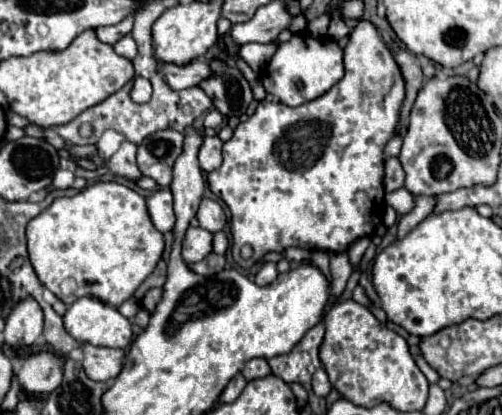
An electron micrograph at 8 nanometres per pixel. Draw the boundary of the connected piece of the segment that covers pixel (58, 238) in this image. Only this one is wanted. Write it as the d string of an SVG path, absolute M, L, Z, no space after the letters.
M94 183L74 197L58 197L26 227L28 253L38 279L66 305L80 297L96 297L110 307L120 307L138 285L154 271L164 253L164 235L152 225L146 199L120 183Z

